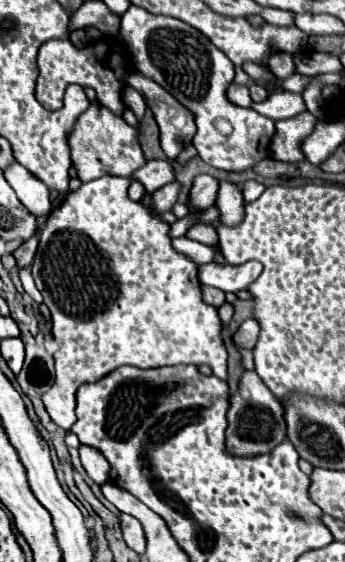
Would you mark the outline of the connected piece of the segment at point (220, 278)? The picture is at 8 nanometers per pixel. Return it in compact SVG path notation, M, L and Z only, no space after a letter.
M249 261L239 267L231 267L229 263L225 263L225 265L207 263L207 265L199 267L199 281L201 281L201 285L209 285L209 287L217 287L221 291L235 293L235 291L245 289L249 283L253 283L253 279L257 279L259 271L261 271L259 261Z

